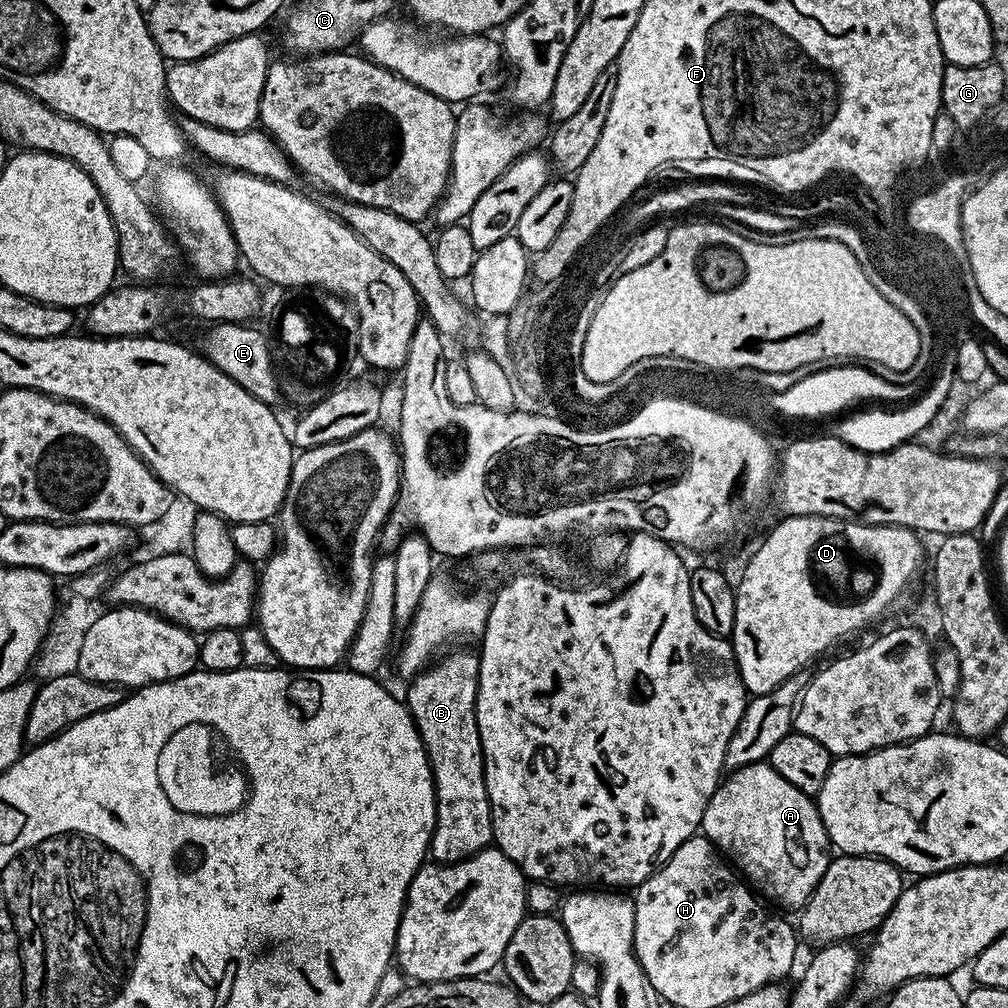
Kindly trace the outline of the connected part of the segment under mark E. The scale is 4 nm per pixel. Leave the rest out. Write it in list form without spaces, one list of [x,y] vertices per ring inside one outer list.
[[[247,323],[243,324],[212,324],[209,332],[204,336],[203,355],[222,374],[226,374],[235,382],[240,384],[242,390],[254,394],[263,404],[275,405],[276,399],[281,399],[280,381],[276,374],[276,365],[272,362],[272,350],[270,340],[256,328],[248,328]]]

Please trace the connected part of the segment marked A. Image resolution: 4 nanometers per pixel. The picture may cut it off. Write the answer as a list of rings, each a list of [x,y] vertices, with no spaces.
[[[767,762],[729,771],[716,785],[700,828],[725,857],[732,856],[743,879],[773,905],[781,904],[776,905],[781,909],[804,907],[830,859],[828,832],[817,801],[786,782]]]

